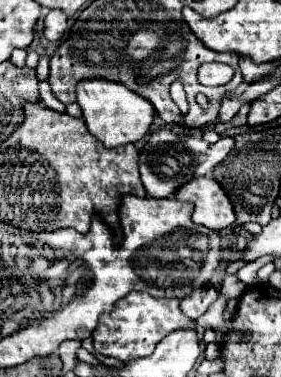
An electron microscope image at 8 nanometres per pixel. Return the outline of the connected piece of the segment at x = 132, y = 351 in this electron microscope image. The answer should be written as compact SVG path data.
M128 293L122 301L118 301L112 313L100 317L98 327L92 333L92 339L94 349L100 355L116 357L120 361L134 361L150 355L158 341L162 341L168 333L194 325L196 323L180 311L178 299L156 299L148 297L146 293Z

